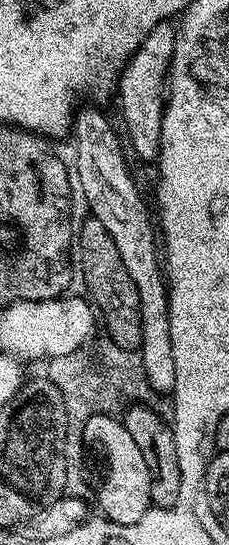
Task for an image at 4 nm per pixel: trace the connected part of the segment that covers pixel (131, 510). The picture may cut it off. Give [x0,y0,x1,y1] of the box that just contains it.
[83,413,152,525]

